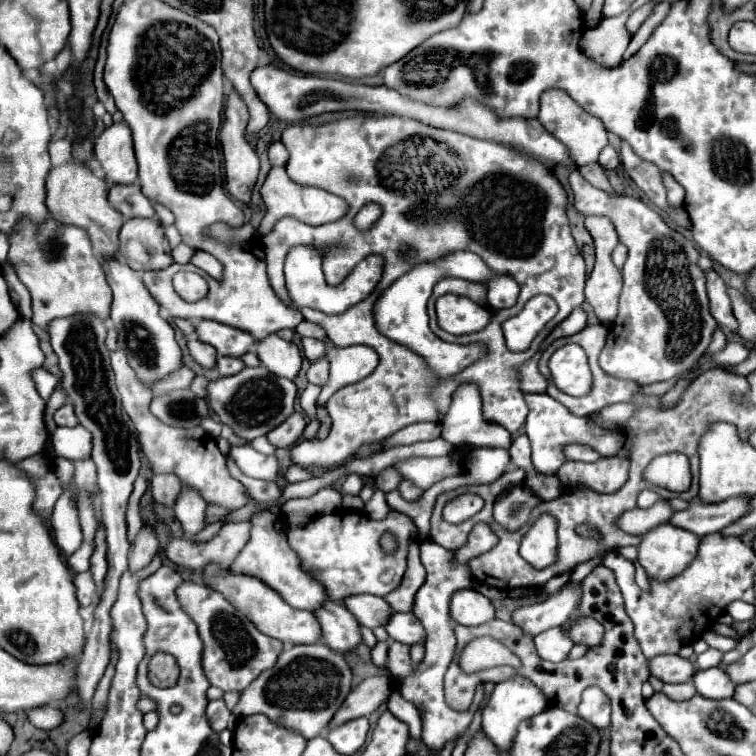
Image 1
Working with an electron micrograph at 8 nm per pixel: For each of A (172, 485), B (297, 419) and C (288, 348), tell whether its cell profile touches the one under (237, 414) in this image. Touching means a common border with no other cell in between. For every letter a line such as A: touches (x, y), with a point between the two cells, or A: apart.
A: apart
B: touches (281, 423)
C: touches (274, 373)

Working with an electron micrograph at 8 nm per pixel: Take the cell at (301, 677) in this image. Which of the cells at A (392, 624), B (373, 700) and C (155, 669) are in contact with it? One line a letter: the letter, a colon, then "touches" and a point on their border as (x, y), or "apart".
A: apart
B: touches (338, 709)
C: apart

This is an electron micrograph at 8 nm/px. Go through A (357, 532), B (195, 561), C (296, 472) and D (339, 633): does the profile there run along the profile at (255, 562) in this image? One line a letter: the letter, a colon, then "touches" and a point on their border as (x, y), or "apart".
A: touches (301, 567)
B: touches (242, 548)
C: apart
D: touches (320, 606)

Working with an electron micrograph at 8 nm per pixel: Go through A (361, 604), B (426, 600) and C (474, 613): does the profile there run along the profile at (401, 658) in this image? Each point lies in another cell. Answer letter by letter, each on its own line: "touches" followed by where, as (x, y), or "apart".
A: apart
B: touches (407, 675)
C: apart

